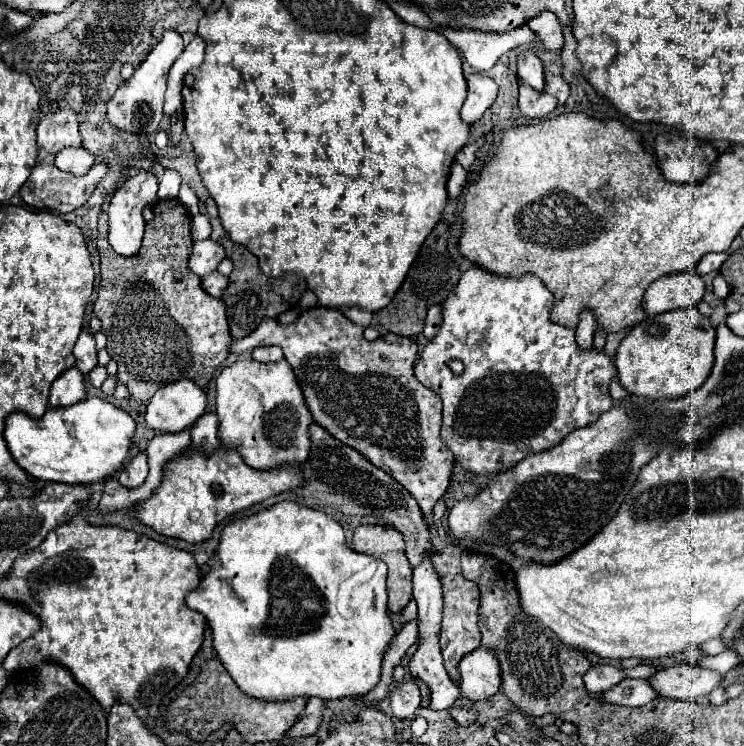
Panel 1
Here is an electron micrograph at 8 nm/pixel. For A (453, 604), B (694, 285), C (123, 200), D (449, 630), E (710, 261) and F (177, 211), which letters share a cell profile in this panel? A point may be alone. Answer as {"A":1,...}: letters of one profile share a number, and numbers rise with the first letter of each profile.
{"A":1,"B":2,"C":3,"D":1,"E":4,"F":5}

